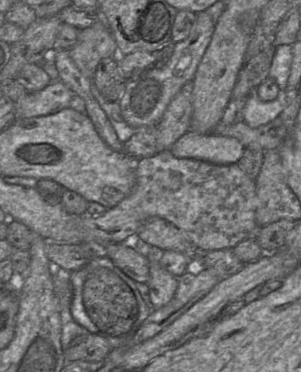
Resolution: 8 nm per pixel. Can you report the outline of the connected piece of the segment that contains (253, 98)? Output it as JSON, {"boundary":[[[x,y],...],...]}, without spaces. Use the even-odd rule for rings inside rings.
{"boundary":[[[255,89],[247,97],[245,107],[243,108],[243,122],[253,128],[266,125],[279,117],[285,106],[285,90],[280,90],[278,97],[273,101],[262,101]]]}

